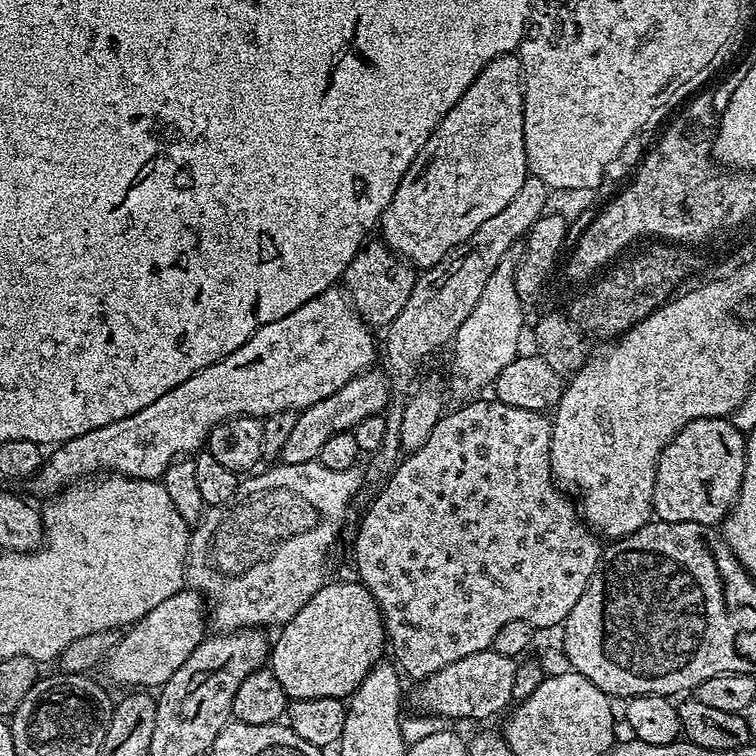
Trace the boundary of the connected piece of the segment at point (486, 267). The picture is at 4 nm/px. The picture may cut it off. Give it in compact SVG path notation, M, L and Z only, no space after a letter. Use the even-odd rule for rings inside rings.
M529 174L526 182L522 182L522 190L518 190L518 194L510 198L510 206L505 206L503 210L498 210L498 214L494 214L494 218L482 222L476 233L457 246L442 263L435 264L433 268L425 268L417 275L414 290L410 290L410 298L406 301L406 306L402 306L402 311L399 312L398 318L394 318L394 322L386 325L385 332L388 333L385 334L384 340L382 336L382 364L384 360L383 367L393 385L408 383L427 356L434 355L444 343L445 347L455 337L458 326L462 326L470 310L474 310L474 302L478 302L478 297L486 287L490 274L494 274L494 266L502 262L502 254L506 254L506 250L510 250L513 244L523 241L534 226L534 222L538 222L538 218L544 215L549 207L548 196L550 189L542 182L542 178Z

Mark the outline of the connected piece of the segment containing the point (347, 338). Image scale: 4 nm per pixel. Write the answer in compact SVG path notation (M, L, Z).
M333 286L327 288L322 294L318 294L318 298L310 298L310 302L306 302L306 306L298 306L298 310L294 310L294 314L286 314L286 318L278 318L278 322L270 322L266 326L259 328L245 344L238 346L238 350L234 350L234 354L214 362L214 366L206 366L206 370L194 374L194 378L186 378L186 382L182 382L182 386L174 386L174 390L170 390L170 394L162 394L162 398L158 398L158 402L150 402L150 406L146 406L146 410L138 410L138 414L130 414L130 418L122 418L118 422L110 422L110 426L102 426L98 430L90 430L90 434L82 434L78 438L68 440L64 444L55 445L51 449L50 455L45 459L44 465L34 477L36 488L40 492L48 492L47 494L60 494L63 493L69 484L75 484L91 477L93 474L103 472L129 476L139 480L160 480L167 468L177 458L188 458L193 454L199 453L207 445L210 430L214 430L214 426L218 426L224 420L229 420L235 416L263 418L279 412L296 412L297 410L314 406L314 402L322 402L322 398L334 394L334 390L342 390L342 386L346 386L346 382L350 382L362 372L369 371L375 365L372 364L375 360L377 363L378 340L377 337L376 340L372 337L372 332L373 329L370 325L356 312L356 307L352 305L352 301L343 287Z

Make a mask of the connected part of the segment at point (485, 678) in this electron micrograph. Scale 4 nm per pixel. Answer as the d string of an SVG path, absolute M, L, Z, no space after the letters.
M491 650L458 658L458 662L438 670L438 674L430 674L413 687L416 688L412 692L412 704L416 707L413 709L417 713L445 717L452 722L488 720L500 711L503 713L513 703L517 665L513 657Z

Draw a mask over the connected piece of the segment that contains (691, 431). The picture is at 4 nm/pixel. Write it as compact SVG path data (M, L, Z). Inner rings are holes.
M719 416L686 422L658 458L652 499L655 519L719 525L740 499L747 445L745 433L739 432L731 419Z

